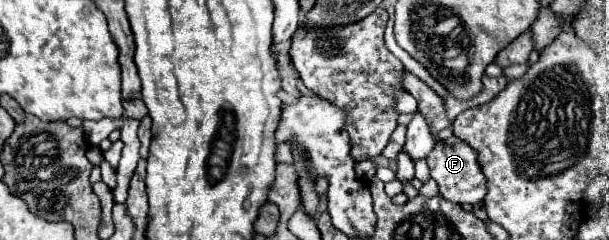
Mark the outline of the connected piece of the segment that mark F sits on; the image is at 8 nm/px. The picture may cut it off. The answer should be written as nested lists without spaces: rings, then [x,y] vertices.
[[[450,137],[446,141],[438,141],[434,151],[428,155],[426,159],[428,167],[430,167],[430,175],[432,179],[438,183],[440,187],[440,195],[452,203],[458,203],[458,205],[464,205],[464,203],[470,203],[470,205],[476,205],[484,199],[486,195],[486,177],[480,169],[480,163],[476,161],[476,151],[460,141],[458,137]]]

